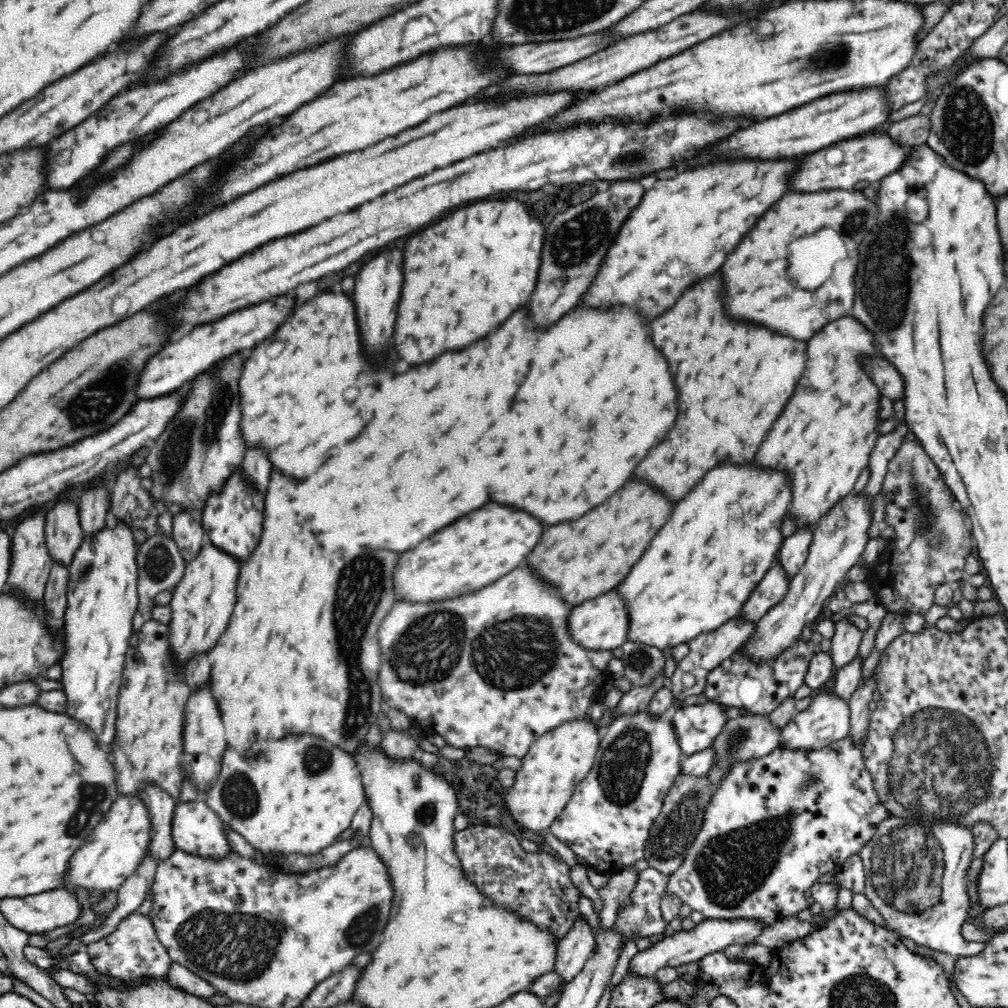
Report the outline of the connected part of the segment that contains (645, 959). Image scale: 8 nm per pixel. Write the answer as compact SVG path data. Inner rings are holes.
M705 918L694 928L690 930L681 930L674 932L673 935L663 936L658 939L649 949L640 951L629 964L628 973L634 975L644 975L645 978L654 976L657 970L664 967L679 967L687 962L697 962L700 958L712 954L712 952L720 952L730 944L748 944L752 942L756 936L760 936L768 926L762 925L762 921L758 919L735 918L734 920L724 919L708 919Z

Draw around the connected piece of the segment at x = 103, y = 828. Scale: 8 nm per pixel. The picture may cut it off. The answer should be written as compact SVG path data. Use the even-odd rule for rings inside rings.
M120 794L112 803L110 810L102 817L102 820L96 825L96 828L89 834L85 844L82 844L69 860L67 875L63 880L63 888L75 892L78 886L85 888L90 892L116 892L124 880L140 866L143 858L150 848L151 822L148 809L140 800L139 796L124 796Z

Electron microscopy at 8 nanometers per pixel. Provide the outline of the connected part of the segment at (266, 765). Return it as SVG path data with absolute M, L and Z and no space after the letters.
M288 736L288 738L282 738L282 740L270 740L268 750L264 750L262 760L258 760L258 762L244 762L236 752L226 750L226 754L222 758L221 772L218 774L217 780L212 782L212 786L203 793L203 799L227 826L244 836L244 839L254 849L260 850L260 853L264 854L265 857L269 857L269 854L272 853L306 854L306 856L310 856L310 854L324 851L328 846L337 842L337 838L344 830L350 829L350 822L352 822L354 814L358 812L360 805L365 801L365 796L361 772L352 754L338 750L336 746L330 746L324 740L318 740L318 738L312 738L312 736Z

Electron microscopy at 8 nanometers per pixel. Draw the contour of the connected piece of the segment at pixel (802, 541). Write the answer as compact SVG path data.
M804 526L804 528L797 528L793 535L783 540L779 550L779 558L781 567L788 578L792 578L800 572L808 556L812 537L812 528Z

